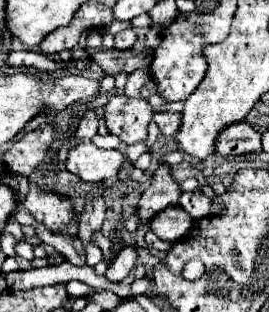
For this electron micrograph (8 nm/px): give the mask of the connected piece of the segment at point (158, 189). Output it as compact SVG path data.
M158 164L158 168L150 176L150 186L142 192L138 202L140 222L146 224L156 212L164 210L172 202L178 202L180 196L182 196L182 190L172 176L172 166Z

